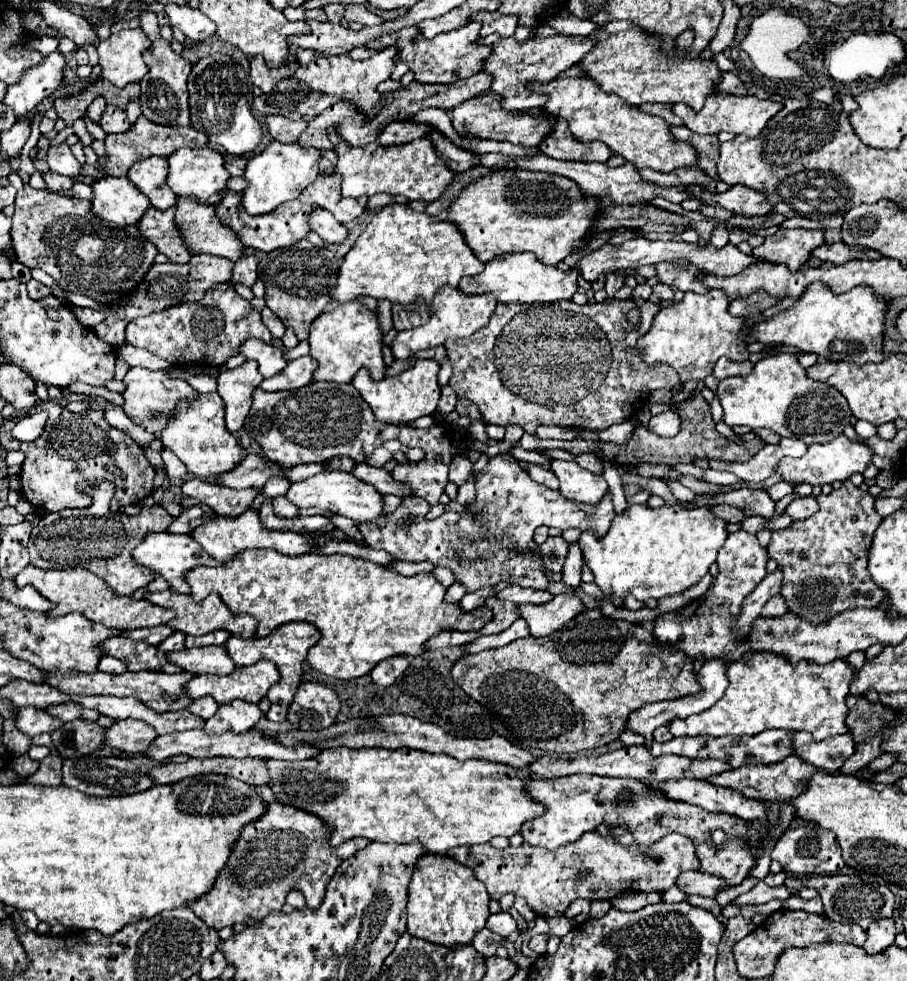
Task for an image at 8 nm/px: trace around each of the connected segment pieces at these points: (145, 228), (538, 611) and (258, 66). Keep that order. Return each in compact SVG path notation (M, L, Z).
M151 207L139 221L141 235L147 241L155 243L157 249L165 253L173 263L187 263L193 257L193 253L185 247L185 243L181 243L181 233L177 231L177 223L173 223L173 219L173 207L167 211Z
M569 593L569 595L557 595L553 597L553 601L543 605L519 605L519 611L521 617L527 621L531 635L543 637L561 629L567 621L585 611L585 605L579 597Z
M257 55L257 57L253 57L253 61L251 61L249 75L251 75L253 85L261 87L265 93L271 93L273 87L275 87L281 79L285 79L285 77L291 75L291 69L289 69L287 65L285 65L285 67L279 67L279 69L269 69L269 67L265 65L263 55Z

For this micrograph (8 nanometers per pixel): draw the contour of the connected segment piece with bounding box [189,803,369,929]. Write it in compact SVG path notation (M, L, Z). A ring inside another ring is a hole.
M271 803L259 821L243 827L215 887L189 907L213 929L223 929L245 917L261 921L271 911L281 911L291 889L299 889L305 895L307 905L315 909L323 901L325 887L341 861L367 845L369 839L351 839L339 847L329 847L329 827L325 827L315 815L283 803Z

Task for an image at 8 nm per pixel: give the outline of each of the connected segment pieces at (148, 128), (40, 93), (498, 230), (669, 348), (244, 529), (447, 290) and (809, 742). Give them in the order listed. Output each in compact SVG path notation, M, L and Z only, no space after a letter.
M143 115L137 119L137 123L127 131L127 133L119 133L119 135L107 135L105 139L105 147L107 147L107 161L99 161L99 167L105 169L107 175L111 177L125 177L129 167L141 159L147 159L151 155L157 157L169 157L173 151L181 149L181 147L205 147L207 145L207 135L201 131L195 131L191 127L165 127L165 125L157 125L149 119L145 119Z
M59 51L47 55L41 65L29 69L19 83L9 87L3 103L9 105L17 117L31 113L63 85L63 69L65 57Z
M499 169L463 189L449 207L447 219L461 227L467 245L485 263L509 253L531 251L545 265L557 265L587 247L593 221L601 211L597 199L583 199L577 183L567 177L525 169Z
M713 289L707 295L699 295L693 291L685 293L685 297L679 303L673 303L671 307L665 307L655 315L649 333L643 335L637 343L641 357L651 367L655 363L671 365L679 373L681 381L689 381L689 379L699 381L709 377L717 359L723 355L733 361L747 361L749 351L747 351L747 343L743 341L747 331L745 317L729 315L727 307L729 307L729 299L725 299L723 291Z
M247 509L243 515L229 519L229 517L215 517L211 521L207 521L205 525L201 525L199 529L195 529L191 533L191 537L219 563L225 563L233 557L237 557L239 553L247 551L247 549L275 549L281 555L305 555L309 551L313 551L315 547L319 547L315 541L305 539L299 533L285 533L285 531L271 531L267 529L261 519L259 519L259 511L257 509Z
M443 287L441 295L437 295L437 311L429 315L429 321L421 327L401 331L395 341L391 343L393 355L403 361L415 355L421 349L431 349L437 345L443 345L445 339L451 337L469 337L469 333L475 333L477 329L485 327L497 307L497 297L495 295L465 295L459 291L459 287Z
M803 731L803 733L793 735L793 743L795 743L797 757L801 757L803 761L815 767L825 769L827 773L839 771L841 763L845 763L845 759L849 759L849 755L853 755L855 751L855 743L849 733L815 741L811 735L805 735Z

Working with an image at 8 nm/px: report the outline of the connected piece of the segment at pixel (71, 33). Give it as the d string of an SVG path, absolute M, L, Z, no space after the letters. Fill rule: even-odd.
M39 1L37 9L39 9L39 13L43 15L43 19L47 21L49 27L57 29L63 37L69 37L71 41L75 41L77 47L99 43L99 37L95 33L93 25L87 19L73 15L71 11L61 9L61 7L57 7L55 3L49 3L49 1Z

